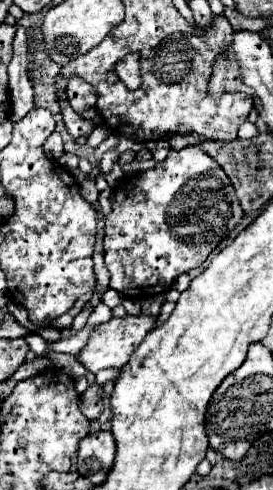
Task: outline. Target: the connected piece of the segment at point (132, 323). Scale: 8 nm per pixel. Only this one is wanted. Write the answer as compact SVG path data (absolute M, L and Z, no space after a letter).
M139 314L139 316L123 316L123 318L111 318L105 324L99 324L93 334L89 344L83 348L79 362L85 364L91 372L99 372L103 368L123 368L127 364L127 358L133 354L133 350L143 342L145 334L155 328L155 316Z

